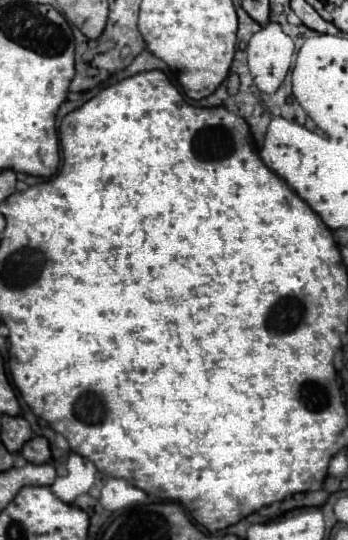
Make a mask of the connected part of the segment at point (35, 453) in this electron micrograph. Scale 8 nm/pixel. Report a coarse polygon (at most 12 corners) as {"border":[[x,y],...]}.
{"border":[[34,436],[22,446],[22,454],[32,464],[52,460],[50,444]]}

